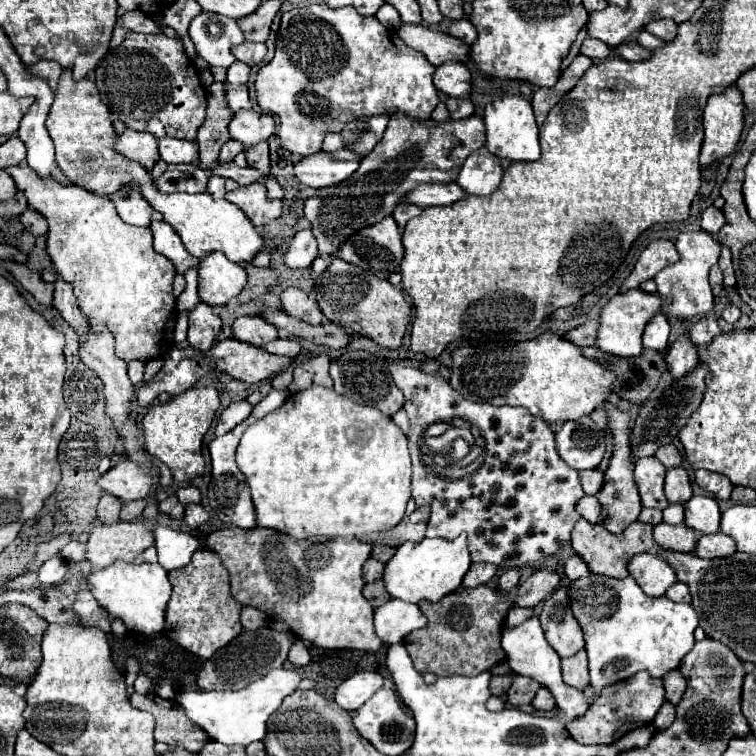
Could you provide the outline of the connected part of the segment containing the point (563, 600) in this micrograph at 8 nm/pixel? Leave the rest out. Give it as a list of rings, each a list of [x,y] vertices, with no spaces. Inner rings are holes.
[[[559,587],[549,599],[543,601],[539,615],[547,643],[559,653],[559,657],[573,657],[585,649],[581,627],[575,623],[567,601],[567,587]]]

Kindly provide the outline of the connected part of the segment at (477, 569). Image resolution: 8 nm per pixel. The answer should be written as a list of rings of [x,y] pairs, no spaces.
[[[477,563],[477,565],[471,565],[467,575],[463,577],[463,587],[477,587],[477,585],[485,585],[489,583],[497,573],[497,567],[495,565],[489,565],[489,563]]]

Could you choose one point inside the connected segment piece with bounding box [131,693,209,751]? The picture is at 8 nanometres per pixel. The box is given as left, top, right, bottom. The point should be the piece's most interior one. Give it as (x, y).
(173, 728)

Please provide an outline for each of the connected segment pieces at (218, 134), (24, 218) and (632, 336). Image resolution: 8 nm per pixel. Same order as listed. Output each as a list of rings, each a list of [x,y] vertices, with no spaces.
[[[213,83],[209,87],[209,105],[207,105],[207,117],[197,133],[199,143],[199,167],[203,171],[209,171],[219,163],[219,151],[229,141],[229,121],[233,113],[225,105],[225,89],[223,83]]]
[[[27,209],[23,215],[21,215],[21,223],[25,225],[25,229],[29,233],[33,233],[35,237],[39,235],[47,235],[47,221],[33,209]]]
[[[629,289],[625,293],[615,295],[601,311],[601,327],[597,335],[597,347],[603,351],[609,351],[619,357],[637,357],[643,351],[641,335],[645,325],[653,319],[655,313],[661,311],[661,307],[667,301],[661,299],[657,293],[645,293],[641,289]]]

